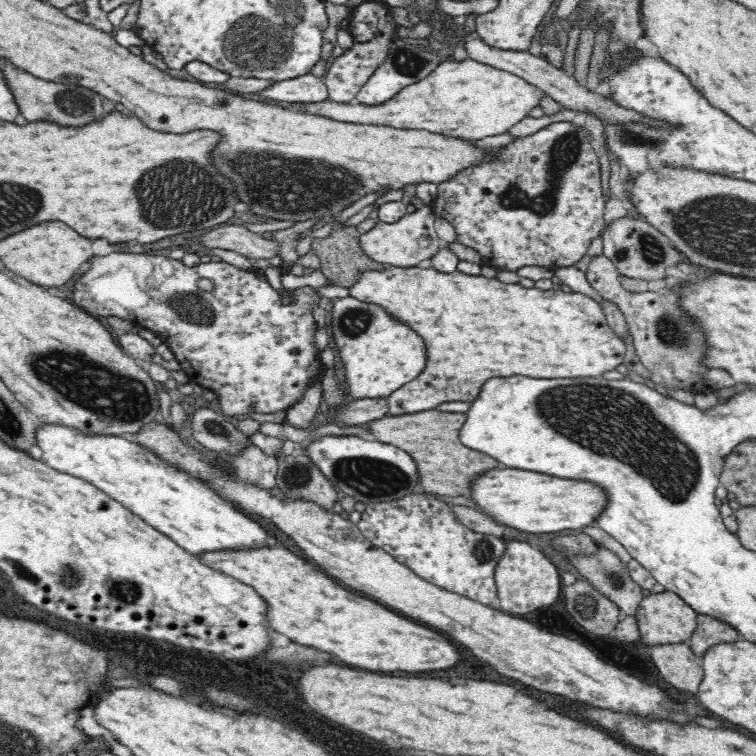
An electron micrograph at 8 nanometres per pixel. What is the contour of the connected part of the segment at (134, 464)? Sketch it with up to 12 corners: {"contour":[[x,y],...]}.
{"contour":[[37,428],[42,460],[195,555],[270,547],[208,482],[139,442]]}

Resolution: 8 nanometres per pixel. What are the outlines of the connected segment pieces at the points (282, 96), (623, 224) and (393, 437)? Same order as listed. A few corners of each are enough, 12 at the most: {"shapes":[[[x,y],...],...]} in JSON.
{"shapes":[[[312,73],[272,81],[257,93],[282,102],[322,102],[326,84]],[[632,216],[601,233],[620,275],[663,279],[682,261],[668,238]],[[437,409],[370,420],[363,427],[408,453],[418,486],[470,494],[496,468],[458,440],[466,414]]]}

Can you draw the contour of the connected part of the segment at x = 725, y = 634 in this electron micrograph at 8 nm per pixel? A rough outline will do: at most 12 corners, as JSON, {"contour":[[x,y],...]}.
{"contour":[[699,614],[688,641],[700,658],[715,644],[742,636],[731,624]]}

